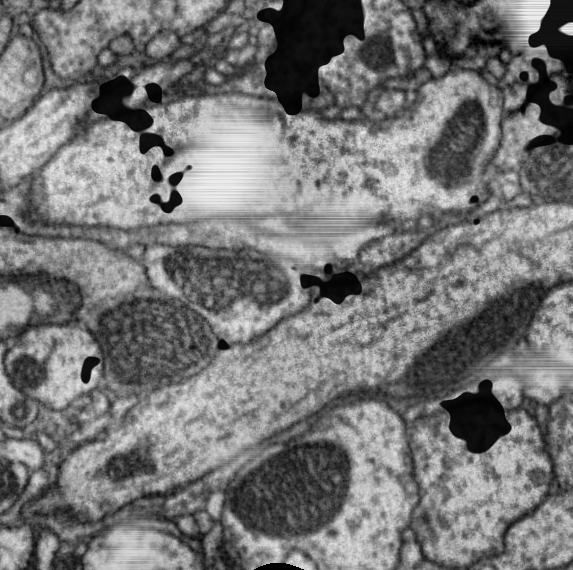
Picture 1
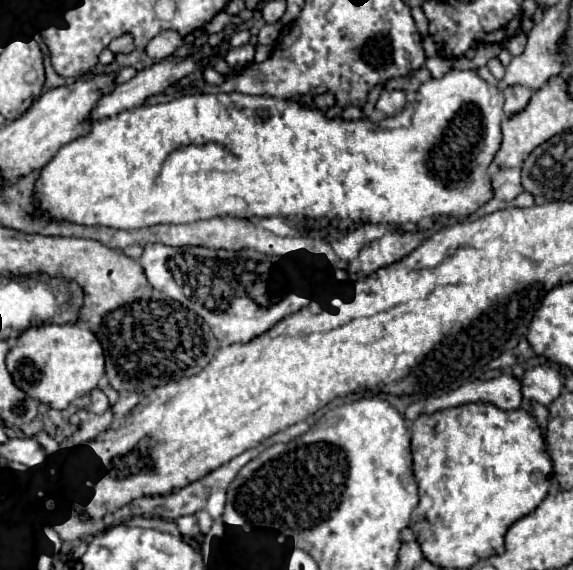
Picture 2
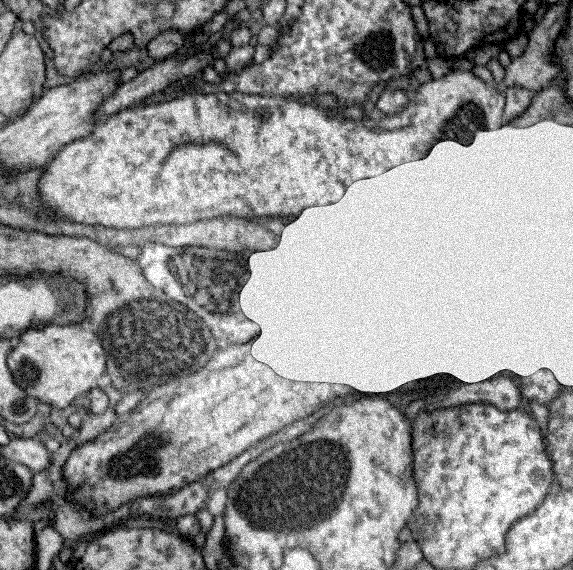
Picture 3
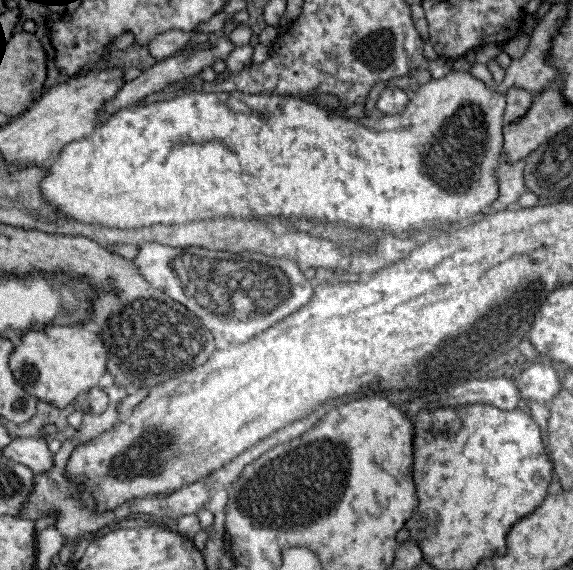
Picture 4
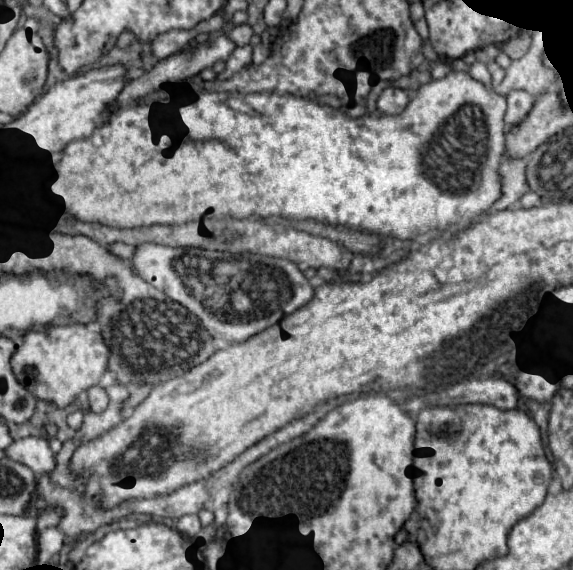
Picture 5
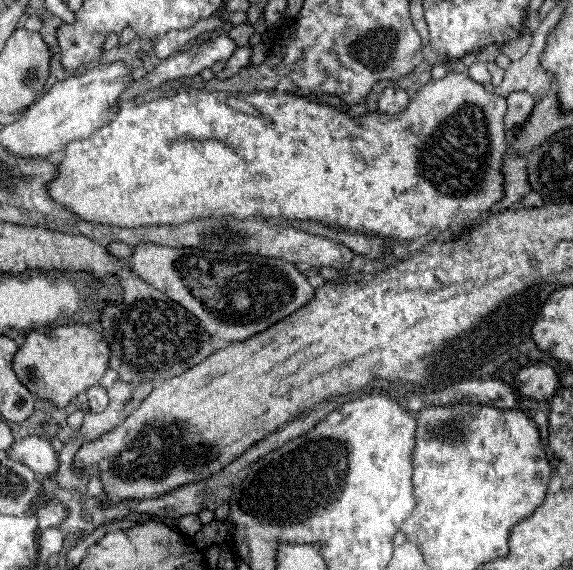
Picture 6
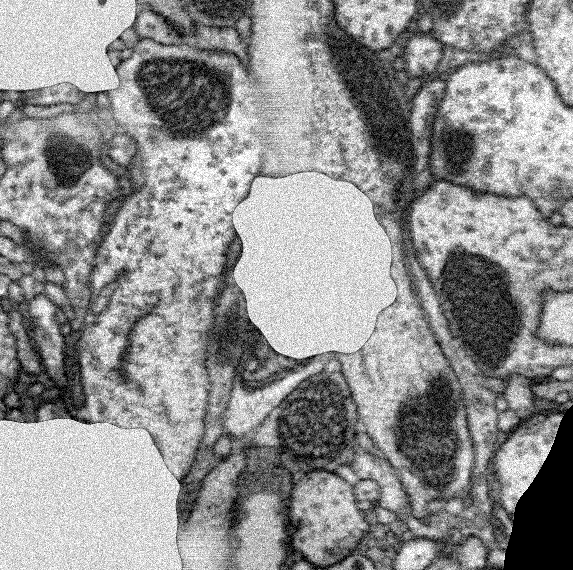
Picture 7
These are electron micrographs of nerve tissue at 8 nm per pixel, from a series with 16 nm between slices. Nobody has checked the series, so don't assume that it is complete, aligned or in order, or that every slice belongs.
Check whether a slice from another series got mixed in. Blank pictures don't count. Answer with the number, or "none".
none

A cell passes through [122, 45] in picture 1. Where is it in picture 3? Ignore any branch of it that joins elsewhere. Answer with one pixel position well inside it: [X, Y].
[123, 44]

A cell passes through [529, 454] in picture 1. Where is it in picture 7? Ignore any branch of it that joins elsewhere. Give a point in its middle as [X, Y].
[502, 128]

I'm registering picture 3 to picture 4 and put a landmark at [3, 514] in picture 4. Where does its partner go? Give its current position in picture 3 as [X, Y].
[3, 514]

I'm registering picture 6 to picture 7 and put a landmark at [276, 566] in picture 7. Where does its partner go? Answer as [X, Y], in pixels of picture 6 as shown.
[8, 321]

